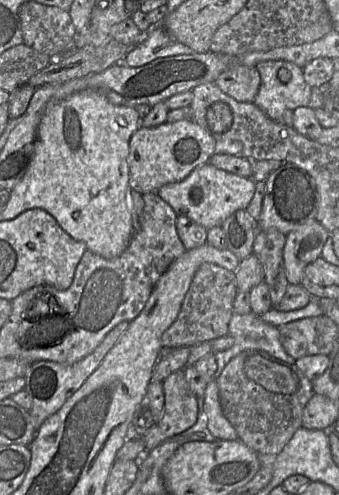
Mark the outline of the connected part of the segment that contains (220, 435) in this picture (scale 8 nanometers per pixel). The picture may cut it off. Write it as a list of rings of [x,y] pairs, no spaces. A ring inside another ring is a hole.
[[[216,379],[208,382],[204,393],[204,412],[207,416],[207,428],[217,440],[237,440],[238,435],[224,416]]]

